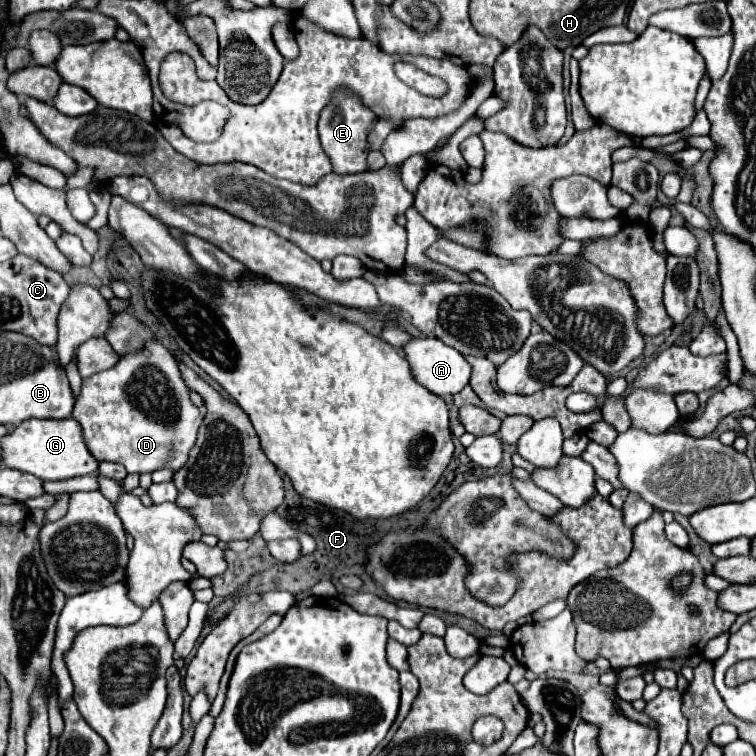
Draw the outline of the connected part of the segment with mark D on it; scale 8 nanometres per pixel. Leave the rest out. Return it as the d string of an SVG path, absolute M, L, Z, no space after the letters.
M149 338L141 350L123 356L111 370L85 378L71 416L83 426L85 440L93 456L99 461L119 462L129 474L145 474L161 468L179 470L187 462L199 424L203 422L201 410L189 398L189 388L179 374L177 360L157 338Z

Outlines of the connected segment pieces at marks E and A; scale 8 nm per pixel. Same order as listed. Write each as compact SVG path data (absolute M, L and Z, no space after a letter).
M339 90L337 98L333 104L329 104L323 112L321 112L321 120L319 120L319 136L321 136L321 144L325 154L331 158L333 164L333 172L337 174L359 174L359 172L367 172L367 134L369 128L375 124L375 114L371 114L369 108L365 108L361 104L361 100L349 92L349 90Z
M413 338L407 346L405 346L405 356L411 364L411 370L417 378L417 382L421 382L427 390L439 394L439 396L447 396L447 394L457 394L461 392L471 378L471 366L467 364L465 356L461 352L457 352L455 348L439 342L437 338Z

